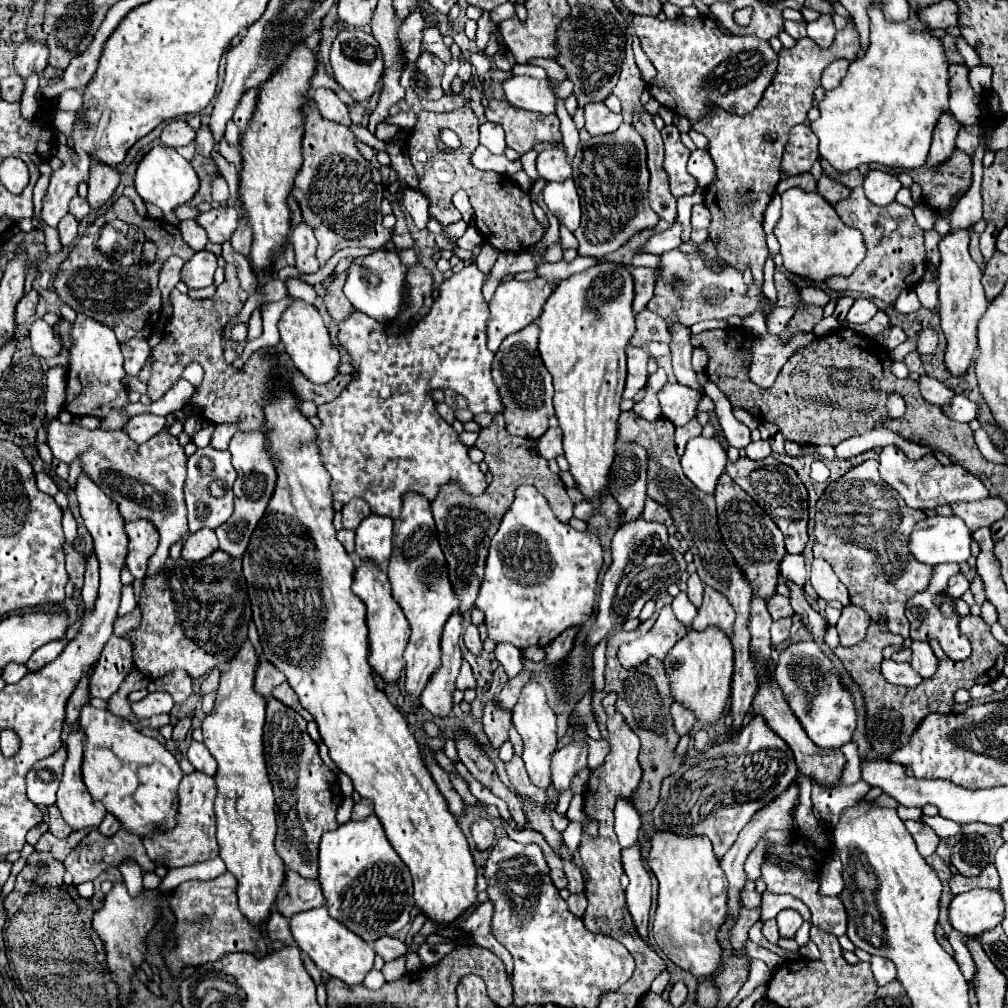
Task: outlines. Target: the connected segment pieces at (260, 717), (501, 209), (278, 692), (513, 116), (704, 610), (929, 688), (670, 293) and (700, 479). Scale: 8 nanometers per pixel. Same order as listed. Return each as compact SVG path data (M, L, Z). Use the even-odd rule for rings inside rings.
M242 644L240 652L232 660L226 662L226 670L222 670L220 686L216 692L214 712L208 714L202 722L204 744L210 754L218 762L218 772L214 776L218 796L214 802L216 810L216 840L220 846L220 858L226 864L226 870L236 876L238 880L238 902L242 914L252 920L252 924L262 924L268 920L270 910L276 900L276 892L282 884L286 866L274 850L274 836L276 836L276 814L274 814L274 792L268 778L266 762L264 762L264 744L262 744L262 730L266 720L266 698L258 696L254 690L254 676L258 668L258 656L252 644Z
M460 108L454 112L428 112L421 111L417 114L418 120L414 130L408 136L408 150L410 159L416 174L420 178L420 192L430 200L430 216L438 218L442 224L458 222L460 212L452 204L452 196L456 190L466 190L470 196L470 204L474 208L474 214L478 218L478 230L482 232L482 238L492 244L500 252L514 252L522 248L534 246L546 232L546 228L536 220L530 198L516 186L512 184L510 178L498 174L498 172L486 172L478 170L472 162L470 156L478 146L478 118L470 108ZM448 128L454 130L460 138L460 148L458 150L448 150L442 152L438 148L440 142L440 132Z
M284 682L284 684L276 686L276 690L272 690L272 698L276 698L276 700L280 700L282 704L286 704L286 706L294 708L296 712L300 712L300 716L302 716L306 722L312 722L312 720L314 720L314 718L312 718L312 714L310 714L310 712L306 712L306 710L302 708L302 704L298 702L298 696L294 694L294 690L290 688L290 684L288 684L288 682Z
M492 98L486 106L486 118L504 128L506 144L518 154L532 150L540 142L562 142L560 120L556 114L544 116L536 112L524 112L506 100Z
M704 588L704 602L698 608L698 616L692 622L694 630L704 630L706 626L718 626L722 632L728 636L732 634L732 624L734 624L734 610L728 604L726 596L720 596L714 588Z
M948 604L948 608L944 608L944 612L948 612L948 616L956 616L958 624L960 624L960 632L970 640L972 644L972 654L962 660L962 662L954 662L950 660L940 644L936 640L930 640L932 650L936 650L936 656L940 660L938 664L938 672L934 678L930 680L922 680L916 688L902 688L902 686L894 686L888 684L882 676L880 666L883 660L882 651L885 647L892 645L901 645L904 638L900 635L885 633L881 631L877 622L872 621L867 629L865 638L862 638L856 646L850 648L842 648L844 652L838 652L836 648L836 656L844 662L846 670L852 674L852 678L860 684L860 688L864 690L864 702L866 702L866 728L868 728L868 740L872 744L872 748L876 750L878 756L888 758L898 746L902 746L908 736L914 732L914 728L920 724L920 720L930 714L930 712L950 712L954 710L954 692L958 688L972 688L974 684L990 684L998 678L998 674L1002 674L1004 666L1006 666L1006 646L1000 644L992 632L990 632L990 624L986 624L982 620L982 616L962 616L954 604Z
M680 250L664 252L660 268L662 274L656 282L650 310L662 316L666 322L680 320L684 326L692 326L702 320L724 320L728 316L746 318L758 310L762 310L764 318L768 318L774 310L774 304L762 292L762 286L758 286L754 280L746 284L742 272L736 268L722 268L722 272L712 272L700 256L684 254Z
M696 436L686 444L686 452L682 456L682 470L686 478L694 482L694 486L698 486L706 494L712 494L720 474L724 472L726 460L726 452L714 436Z

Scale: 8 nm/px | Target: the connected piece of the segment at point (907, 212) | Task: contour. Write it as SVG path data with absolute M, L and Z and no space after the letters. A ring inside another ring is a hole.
M854 188L846 200L834 206L840 220L852 228L858 228L864 236L866 258L850 276L832 276L826 280L828 288L836 292L858 292L872 298L880 298L886 304L894 304L902 288L912 288L920 282L926 270L926 250L924 250L924 230L916 224L910 208L892 202L888 206L872 204L862 188Z

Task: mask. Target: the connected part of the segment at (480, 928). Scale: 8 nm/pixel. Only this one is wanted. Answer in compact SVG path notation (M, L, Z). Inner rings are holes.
M484 902L474 914L470 914L464 924L460 926L468 938L472 940L472 944L476 946L482 946L490 952L494 952L506 966L506 974L508 974L508 980L512 980L512 956L508 954L508 950L496 942L496 938L492 936L492 930L490 930L490 920L492 920L492 904L490 902Z

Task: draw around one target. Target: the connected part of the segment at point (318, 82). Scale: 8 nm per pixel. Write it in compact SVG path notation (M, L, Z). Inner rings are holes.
M316 56L316 72L314 72L312 80L310 80L310 90L316 90L316 88L320 88L320 86L322 86L322 88L330 88L330 90L338 90L336 80L326 74L322 60Z

